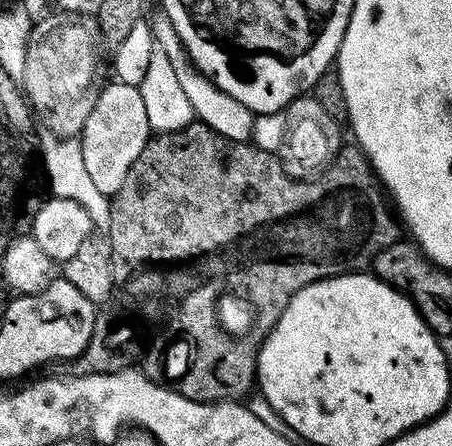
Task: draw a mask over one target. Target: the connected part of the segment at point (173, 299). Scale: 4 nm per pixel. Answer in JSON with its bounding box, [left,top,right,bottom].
[74,122,395,401]

